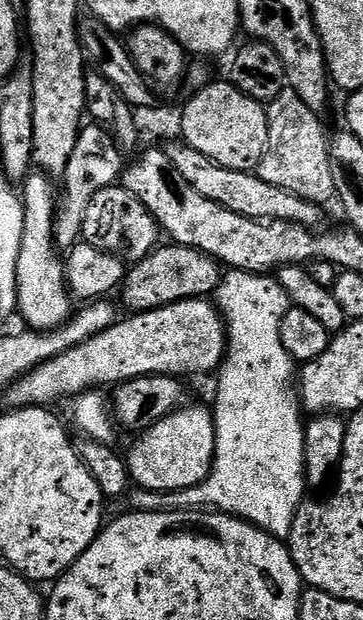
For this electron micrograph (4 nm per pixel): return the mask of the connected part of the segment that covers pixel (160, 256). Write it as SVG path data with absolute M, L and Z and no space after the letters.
M163 245L154 248L152 253L144 254L141 260L126 272L119 289L122 301L120 304L125 304L133 313L146 313L152 309L167 307L176 301L205 299L217 292L223 269L216 259L186 245Z

